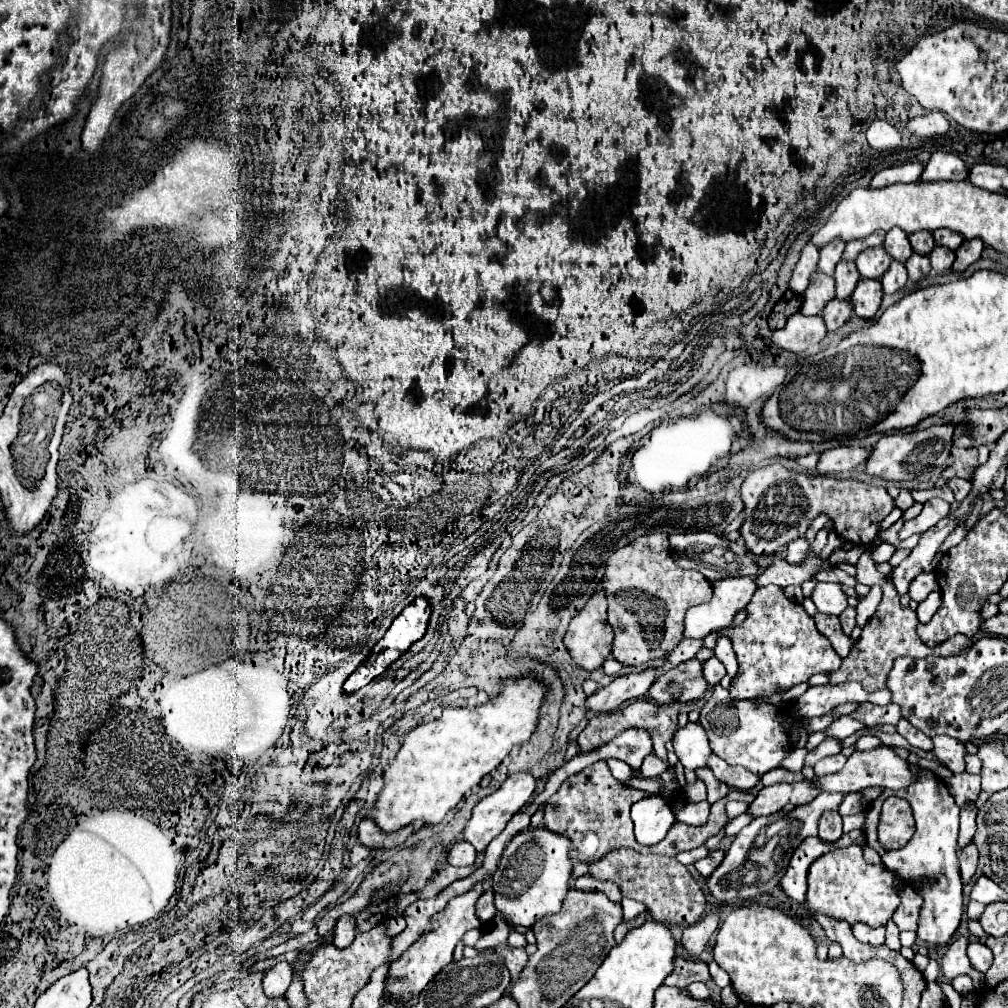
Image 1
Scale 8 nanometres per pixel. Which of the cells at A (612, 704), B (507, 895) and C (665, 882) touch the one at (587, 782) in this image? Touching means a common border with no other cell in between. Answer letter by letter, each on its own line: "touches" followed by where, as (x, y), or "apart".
A: apart
B: touches (563, 836)
C: touches (609, 852)

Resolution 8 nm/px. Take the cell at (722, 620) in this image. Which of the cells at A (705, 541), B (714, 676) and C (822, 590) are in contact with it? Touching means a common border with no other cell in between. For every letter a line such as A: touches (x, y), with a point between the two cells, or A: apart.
A: touches (732, 576)
B: apart
C: apart

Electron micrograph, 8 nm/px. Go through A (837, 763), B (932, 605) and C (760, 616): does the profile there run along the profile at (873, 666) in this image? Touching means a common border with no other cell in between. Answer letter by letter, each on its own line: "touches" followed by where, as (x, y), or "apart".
A: apart
B: touches (916, 616)
C: touches (837, 669)

